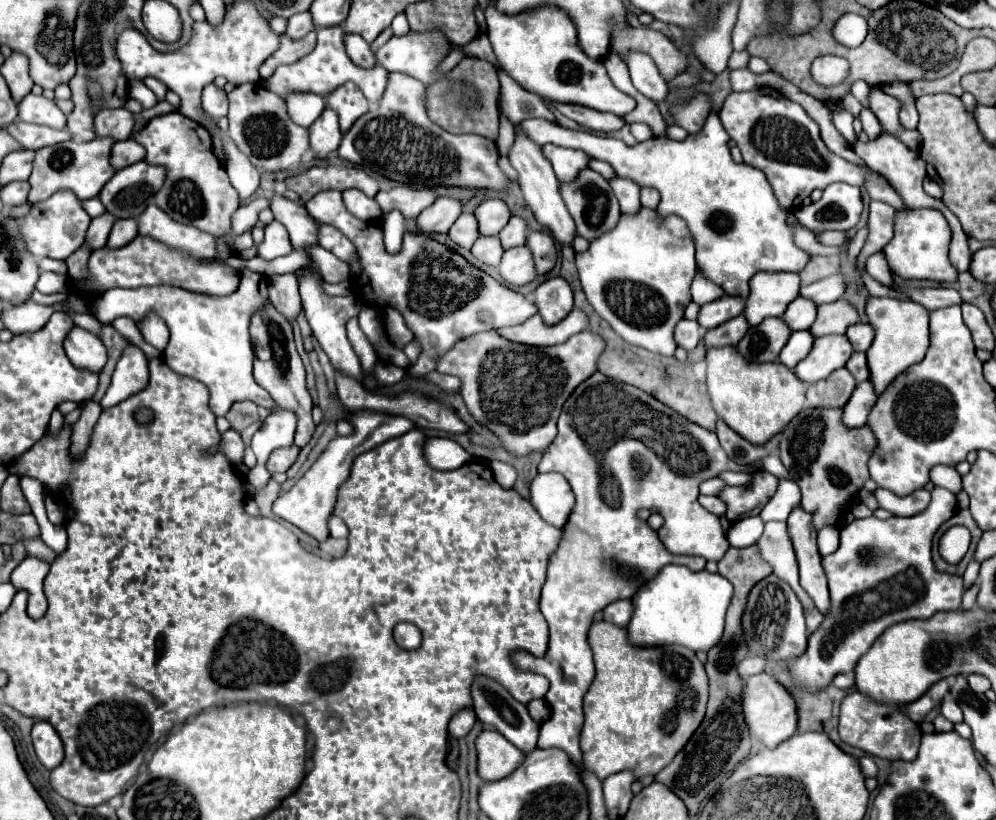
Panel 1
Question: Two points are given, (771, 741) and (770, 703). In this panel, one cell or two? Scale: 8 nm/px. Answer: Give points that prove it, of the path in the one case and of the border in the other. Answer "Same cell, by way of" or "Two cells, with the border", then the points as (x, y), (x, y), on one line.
Same cell, by way of (767, 722)

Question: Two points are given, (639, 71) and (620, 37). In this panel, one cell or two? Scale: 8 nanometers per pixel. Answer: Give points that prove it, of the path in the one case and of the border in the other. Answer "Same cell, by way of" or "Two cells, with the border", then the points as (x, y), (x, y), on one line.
Two cells, with the border (624, 60), (625, 56), (632, 51), (649, 55), (659, 69), (664, 81), (667, 82)

